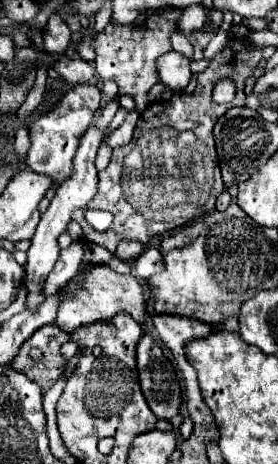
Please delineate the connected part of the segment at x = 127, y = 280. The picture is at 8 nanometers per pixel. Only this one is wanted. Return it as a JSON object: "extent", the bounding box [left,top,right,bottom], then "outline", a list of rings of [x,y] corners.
{"extent":[55,266,145,332],"outline":[[[95,266],[87,270],[87,276],[79,288],[73,290],[73,300],[63,300],[57,312],[55,324],[63,332],[75,332],[75,328],[111,320],[117,312],[131,314],[141,326],[145,326],[145,286],[135,276],[121,276],[109,266]]]}

